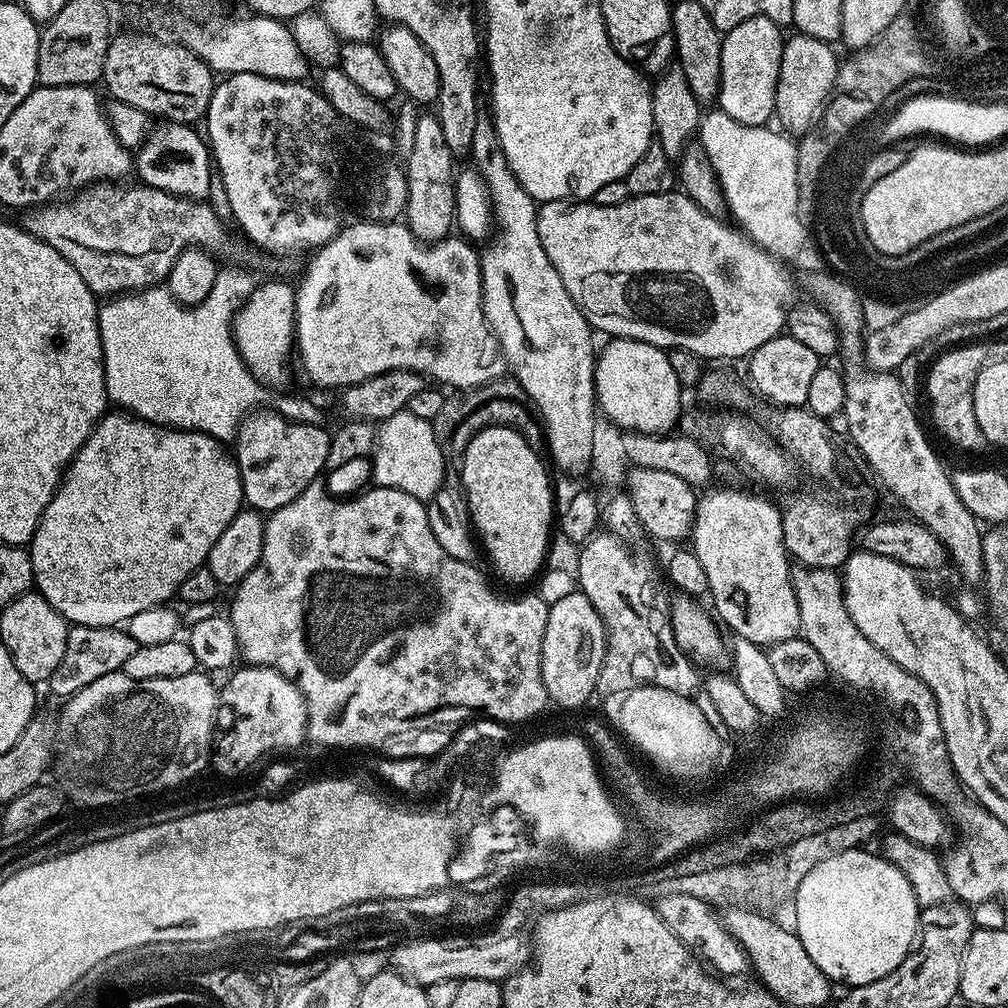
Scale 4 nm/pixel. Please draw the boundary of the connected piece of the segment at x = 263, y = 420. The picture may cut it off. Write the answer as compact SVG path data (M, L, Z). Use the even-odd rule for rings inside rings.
M255 411L251 418L245 419L241 425L234 438L234 445L236 444L234 459L237 466L240 467L244 504L249 509L261 514L271 514L282 506L294 502L310 486L310 482L321 479L322 473L325 471L324 463L326 462L326 454L330 450L332 437L327 427L293 423L283 415L279 414L278 416L274 412L264 411Z

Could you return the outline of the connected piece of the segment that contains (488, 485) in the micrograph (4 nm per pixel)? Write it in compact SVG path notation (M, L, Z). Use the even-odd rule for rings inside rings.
M512 428L482 430L470 441L462 457L464 465L460 468L460 476L464 479L464 492L468 495L466 503L471 523L497 574L512 584L530 579L537 571L536 576L545 567L550 537L554 532L553 481L540 459L541 453L535 452Z

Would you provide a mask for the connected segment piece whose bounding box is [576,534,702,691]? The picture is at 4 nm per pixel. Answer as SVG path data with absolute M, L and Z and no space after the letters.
M616 534L593 535L584 541L580 548L580 561L576 576L578 577L579 591L583 592L586 598L598 610L606 629L606 649L604 652L604 665L600 671L601 678L656 678L656 668L662 668L670 672L670 680L666 680L666 690L672 691L670 684L694 684L702 682L702 676L696 671L695 666L687 652L681 650L678 642L672 633L673 609L668 608L669 585L665 577L648 560L635 556L621 537Z

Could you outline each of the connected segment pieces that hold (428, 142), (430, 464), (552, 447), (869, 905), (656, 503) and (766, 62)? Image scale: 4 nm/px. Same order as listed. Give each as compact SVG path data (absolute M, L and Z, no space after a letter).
M434 112L418 115L414 133L414 146L406 157L408 201L406 226L421 242L443 240L453 231L456 216L456 192L454 189L454 155L442 134L442 122Z
M407 410L394 414L379 425L371 457L375 483L382 488L397 488L414 498L431 501L445 487L442 442L434 438L432 421L423 420Z
M482 118L475 127L470 156L476 159L475 167L488 188L498 228L500 224L500 236L493 242L492 249L480 256L480 277L484 283L484 316L488 319L488 327L500 341L500 351L504 354L511 375L516 377L522 390L526 390L528 400L536 403L535 411L542 417L542 424L546 429L547 451L552 451L552 456L561 464L561 469L571 469L571 464L576 468L583 464L589 465L594 426L598 421L597 357L594 352L592 356L593 329L581 314L580 307L570 298L566 286L562 286L562 278L558 278L558 270L554 270L550 258L546 258L546 250L542 250L542 242L536 229L537 201L533 200L530 194L526 194L522 182L518 182L516 175L508 168L506 154L502 154L491 119Z
M842 855L836 860L826 862L818 875L808 876L805 885L798 886L794 897L795 904L796 925L794 925L794 931L800 937L802 946L806 948L807 954L810 954L810 958L828 976L830 981L837 982L837 980L841 980L844 986L866 984L886 978L905 960L918 940L918 925L920 923L922 908L917 903L915 892L911 888L910 882L907 881L907 878L888 859L877 858L877 860L871 860L869 856Z
M630 467L626 479L626 493L633 504L636 523L644 527L656 540L680 540L689 535L696 520L698 492L682 478L665 470Z
M755 16L723 33L720 41L722 74L718 97L719 111L730 114L730 118L743 124L764 126L769 123L768 119L770 121L773 119L776 110L778 74L785 42L785 37L780 36L780 32L782 32L781 25L765 16Z

